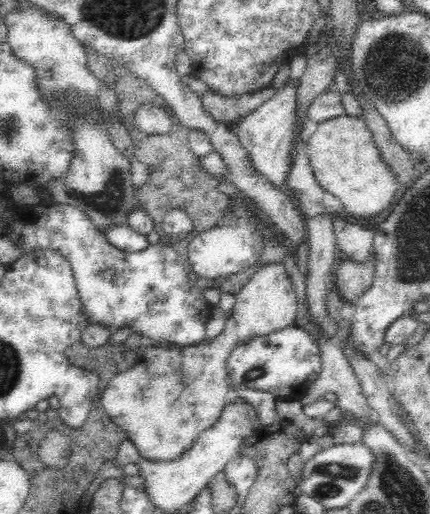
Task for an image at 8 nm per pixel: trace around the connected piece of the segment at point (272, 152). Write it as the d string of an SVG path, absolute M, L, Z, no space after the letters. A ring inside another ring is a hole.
M290 82L279 89L269 101L243 117L239 128L233 128L231 125L229 127L239 137L243 147L251 152L251 160L259 173L267 176L275 185L283 186L290 174L297 145L303 142L306 119L303 112L299 112L297 83Z

